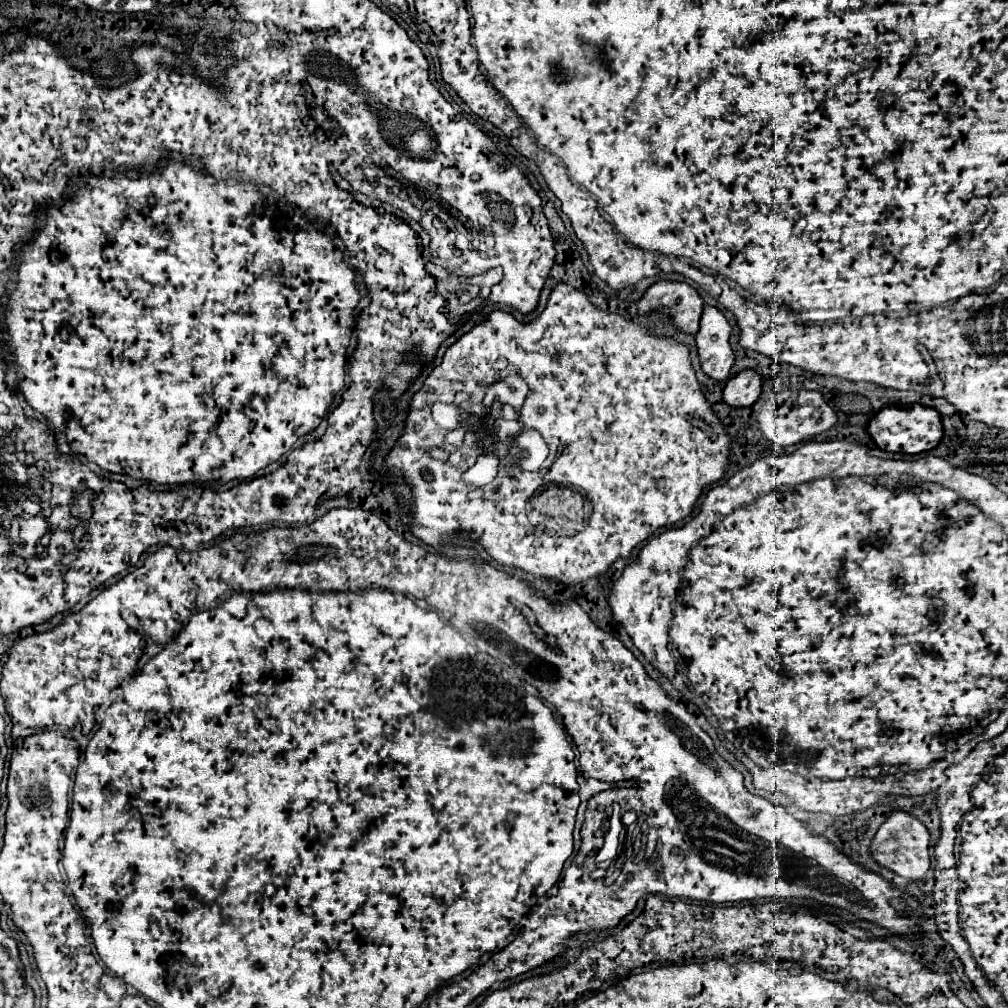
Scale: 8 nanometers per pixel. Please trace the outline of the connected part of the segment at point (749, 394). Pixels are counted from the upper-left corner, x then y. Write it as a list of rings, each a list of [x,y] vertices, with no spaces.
[[[742,371],[726,381],[722,399],[730,407],[750,407],[762,391],[762,381],[756,371]]]

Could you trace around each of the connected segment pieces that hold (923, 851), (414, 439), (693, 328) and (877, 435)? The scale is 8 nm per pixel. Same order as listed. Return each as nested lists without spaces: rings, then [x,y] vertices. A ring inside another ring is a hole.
[[[892,811],[892,815],[886,819],[886,823],[882,823],[878,833],[874,835],[872,845],[870,845],[870,855],[872,859],[876,859],[878,865],[894,871],[900,877],[922,879],[930,869],[928,843],[930,843],[928,829],[918,819],[902,811]]]
[[[560,283],[560,285],[554,287],[546,309],[542,311],[542,315],[540,315],[534,323],[522,325],[522,323],[518,323],[510,313],[494,311],[494,313],[488,317],[486,323],[480,323],[480,325],[474,327],[470,333],[462,335],[462,337],[446,351],[442,363],[434,367],[434,371],[432,371],[432,373],[428,375],[428,379],[424,381],[424,387],[412,397],[410,415],[408,415],[408,419],[406,419],[404,435],[398,439],[396,447],[388,453],[386,465],[388,465],[388,469],[392,469],[394,473],[404,475],[404,479],[406,479],[408,485],[412,487],[414,507],[412,507],[412,511],[410,511],[410,517],[412,517],[412,527],[410,527],[410,529],[412,529],[412,533],[414,533],[418,539],[422,539],[424,543],[428,543],[428,545],[432,545],[432,547],[440,547],[442,535],[452,535],[452,533],[458,533],[458,531],[466,531],[468,535],[472,535],[472,537],[476,537],[476,539],[484,539],[484,549],[486,549],[488,555],[490,555],[492,559],[496,559],[498,563],[512,565],[512,567],[522,569],[522,571],[528,571],[528,573],[532,573],[532,575],[556,579],[556,581],[560,581],[560,583],[564,583],[564,585],[574,585],[574,583],[580,583],[580,581],[590,579],[590,577],[594,577],[594,575],[604,575],[604,573],[608,571],[608,567],[610,567],[616,559],[628,557],[628,555],[632,553],[632,549],[634,549],[640,541],[644,541],[646,537],[654,535],[656,529],[660,529],[660,527],[664,527],[664,525],[670,525],[670,523],[676,523],[676,521],[688,517],[688,515],[692,513],[692,507],[694,507],[696,499],[700,497],[700,491],[702,491],[706,485],[716,483],[716,481],[720,481],[720,479],[724,477],[724,471],[726,471],[726,467],[728,467],[728,455],[730,455],[730,437],[726,435],[722,423],[718,421],[718,417],[714,415],[714,411],[710,409],[710,405],[708,405],[706,399],[704,399],[704,393],[702,393],[702,389],[700,389],[700,383],[698,383],[698,379],[696,379],[696,375],[694,375],[694,369],[692,369],[692,365],[690,365],[688,347],[676,343],[676,341],[672,341],[672,339],[656,337],[656,335],[648,333],[644,327],[638,327],[636,323],[626,321],[626,319],[620,317],[620,315],[604,313],[604,311],[600,311],[598,307],[594,307],[582,291],[578,291],[578,289],[574,289],[574,287],[566,285],[566,283]],[[498,357],[504,357],[504,359],[508,361],[506,369],[500,371],[500,373],[496,373],[496,371],[492,369],[492,365],[494,365],[494,361],[496,361]],[[510,373],[522,375],[522,377],[528,381],[528,389],[530,389],[530,391],[528,391],[528,427],[536,429],[536,431],[542,435],[542,439],[546,441],[550,453],[548,453],[546,461],[542,463],[542,467],[540,467],[538,471],[521,471],[521,469],[516,469],[510,473],[500,469],[498,477],[496,477],[490,485],[484,485],[484,487],[482,487],[482,493],[484,493],[482,499],[474,499],[474,501],[472,501],[472,499],[468,499],[468,493],[474,491],[474,487],[462,481],[460,471],[454,471],[446,461],[434,459],[434,457],[430,455],[430,451],[432,451],[434,447],[446,449],[444,439],[446,439],[446,433],[448,433],[446,429],[440,429],[440,427],[436,425],[436,421],[432,419],[432,405],[434,405],[436,401],[450,401],[450,403],[454,403],[454,395],[456,395],[456,393],[460,393],[460,391],[470,393],[470,391],[474,391],[474,389],[478,391],[478,387],[480,387],[478,381],[482,381],[482,379],[502,379],[502,377],[506,377],[506,375],[510,375]],[[545,481],[548,485],[549,483],[556,483],[567,487],[569,487],[569,485],[579,487],[577,491],[582,496],[590,499],[590,501],[592,501],[592,507],[594,507],[594,511],[592,511],[592,515],[590,515],[590,523],[588,523],[590,529],[584,529],[582,533],[574,533],[572,536],[556,535],[556,533],[544,533],[544,531],[536,529],[536,527],[530,523],[530,519],[528,519],[528,501],[530,497],[532,497],[534,489],[545,485]]]
[[[674,281],[654,283],[638,301],[640,315],[648,315],[654,311],[672,313],[672,323],[688,335],[696,335],[702,307],[704,303],[700,295],[690,285]]]
[[[924,405],[884,407],[880,413],[876,413],[870,419],[866,431],[872,437],[872,441],[878,445],[878,449],[892,451],[892,453],[908,453],[908,455],[918,455],[918,453],[934,449],[944,435],[940,413]]]

